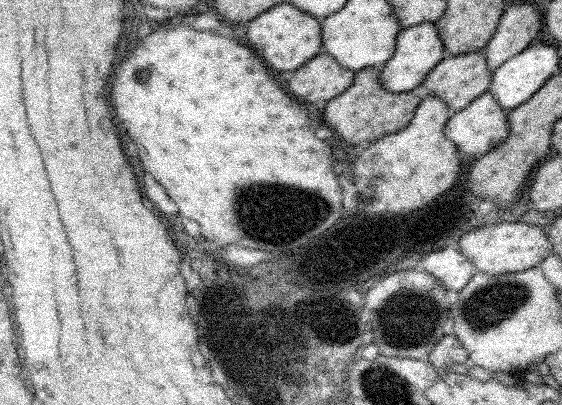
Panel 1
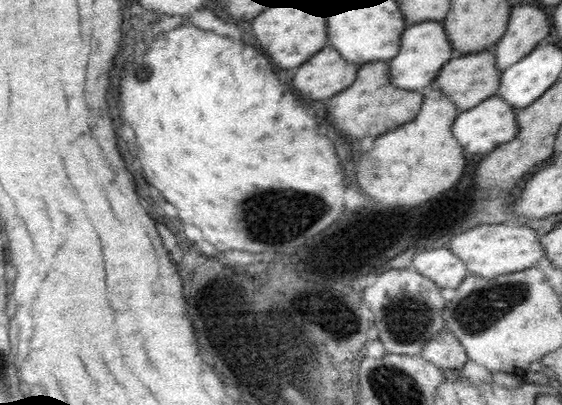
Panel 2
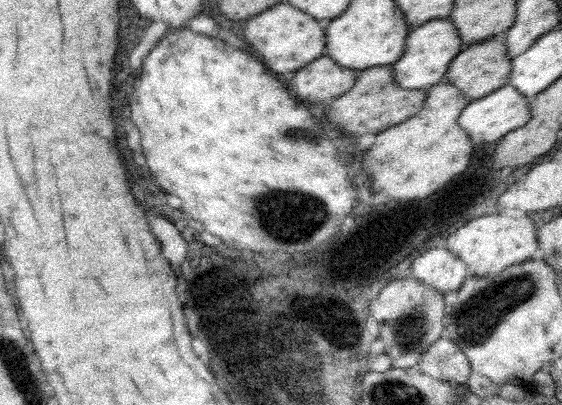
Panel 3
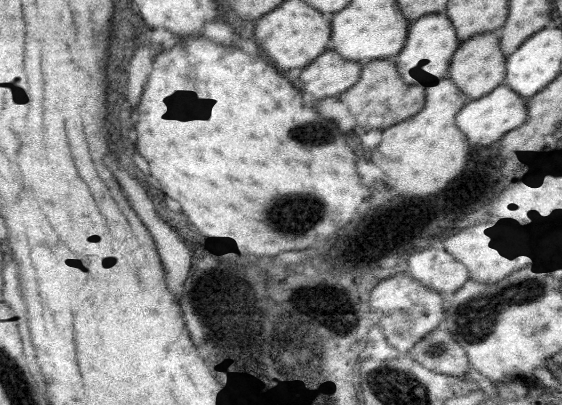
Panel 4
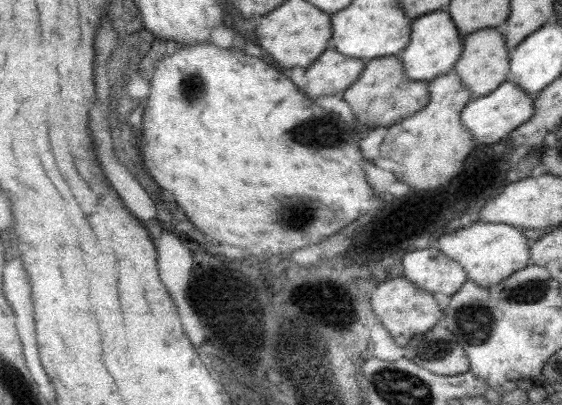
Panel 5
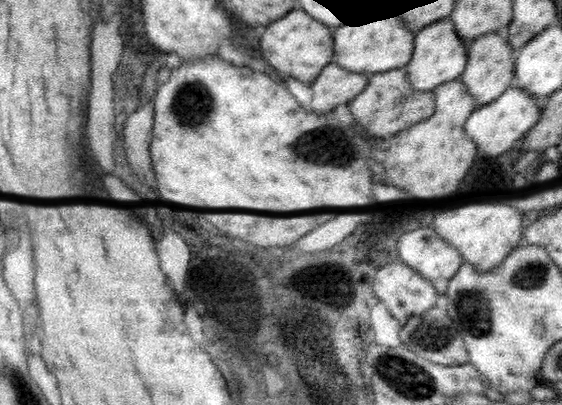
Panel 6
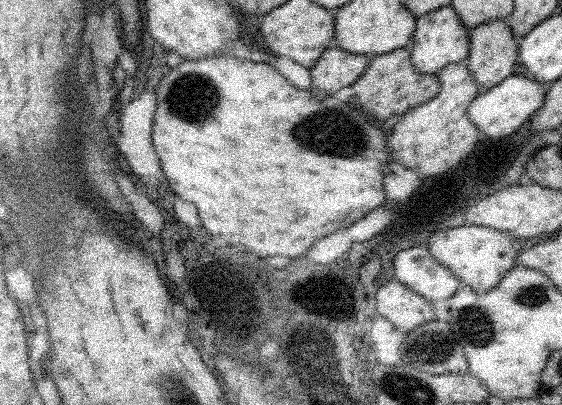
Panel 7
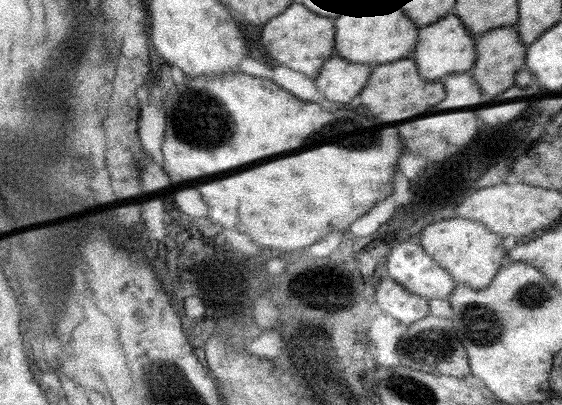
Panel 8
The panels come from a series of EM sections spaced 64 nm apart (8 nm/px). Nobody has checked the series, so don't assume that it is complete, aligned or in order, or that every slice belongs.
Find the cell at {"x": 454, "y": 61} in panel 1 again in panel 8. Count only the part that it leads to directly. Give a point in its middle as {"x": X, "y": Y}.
{"x": 499, "y": 55}

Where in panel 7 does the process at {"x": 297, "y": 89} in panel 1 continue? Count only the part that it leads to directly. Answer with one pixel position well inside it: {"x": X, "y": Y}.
{"x": 336, "y": 69}

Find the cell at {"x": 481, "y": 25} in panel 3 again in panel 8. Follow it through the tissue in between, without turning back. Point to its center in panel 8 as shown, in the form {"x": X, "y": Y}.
{"x": 483, "y": 1}

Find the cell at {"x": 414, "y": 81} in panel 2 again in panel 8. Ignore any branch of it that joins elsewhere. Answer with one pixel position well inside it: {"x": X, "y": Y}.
{"x": 445, "y": 47}

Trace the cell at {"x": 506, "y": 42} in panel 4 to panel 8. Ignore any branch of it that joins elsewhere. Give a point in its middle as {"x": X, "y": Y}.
{"x": 538, "y": 7}

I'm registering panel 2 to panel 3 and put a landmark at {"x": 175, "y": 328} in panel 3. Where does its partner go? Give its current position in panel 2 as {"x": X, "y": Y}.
{"x": 177, "y": 337}

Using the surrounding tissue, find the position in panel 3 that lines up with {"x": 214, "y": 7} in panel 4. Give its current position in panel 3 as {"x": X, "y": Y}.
{"x": 207, "y": 4}

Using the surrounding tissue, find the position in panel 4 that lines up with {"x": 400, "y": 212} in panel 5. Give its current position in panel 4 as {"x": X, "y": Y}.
{"x": 400, "y": 212}

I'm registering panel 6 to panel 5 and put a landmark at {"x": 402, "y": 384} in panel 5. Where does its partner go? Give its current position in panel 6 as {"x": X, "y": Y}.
{"x": 401, "y": 370}

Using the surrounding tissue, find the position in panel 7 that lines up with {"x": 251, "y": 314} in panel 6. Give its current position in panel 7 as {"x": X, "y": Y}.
{"x": 252, "y": 327}

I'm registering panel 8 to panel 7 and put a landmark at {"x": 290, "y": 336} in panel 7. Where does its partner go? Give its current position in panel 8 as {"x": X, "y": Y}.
{"x": 286, "y": 331}

